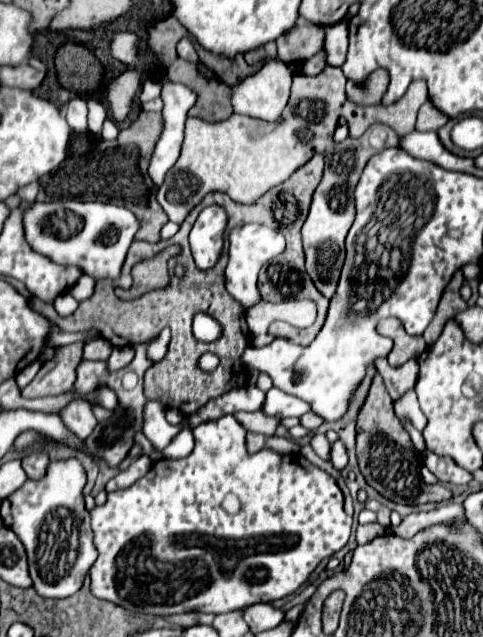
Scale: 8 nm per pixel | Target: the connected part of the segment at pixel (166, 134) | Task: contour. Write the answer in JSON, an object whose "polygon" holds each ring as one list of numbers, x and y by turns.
{"polygon":[[168,82,162,87,161,99,165,103,163,133,155,145,155,151,149,163,149,177,155,183,155,187,161,187,165,173,173,167,173,163,179,157,187,111,195,105,197,95,185,85]]}

